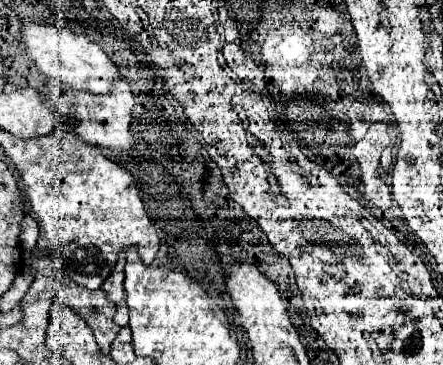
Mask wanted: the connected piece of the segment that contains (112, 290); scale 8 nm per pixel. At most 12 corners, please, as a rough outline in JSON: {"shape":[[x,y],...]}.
{"shape":[[115,264],[101,288],[111,302],[123,300],[123,264]]}

